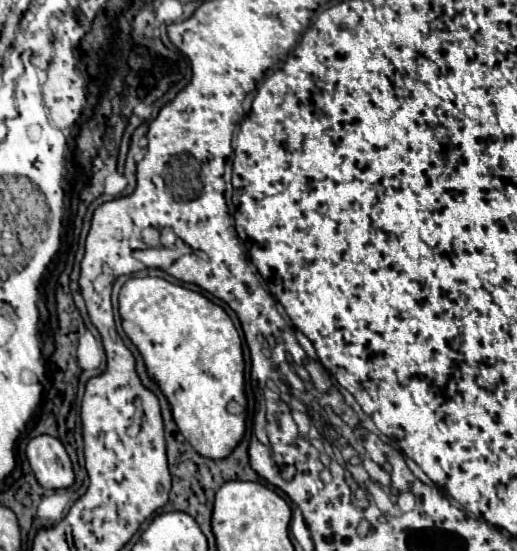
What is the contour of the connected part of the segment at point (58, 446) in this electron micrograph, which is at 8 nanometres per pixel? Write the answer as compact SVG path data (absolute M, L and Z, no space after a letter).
M36 436L26 448L28 462L40 486L48 490L70 488L74 484L72 462L66 454L64 444L52 436Z

